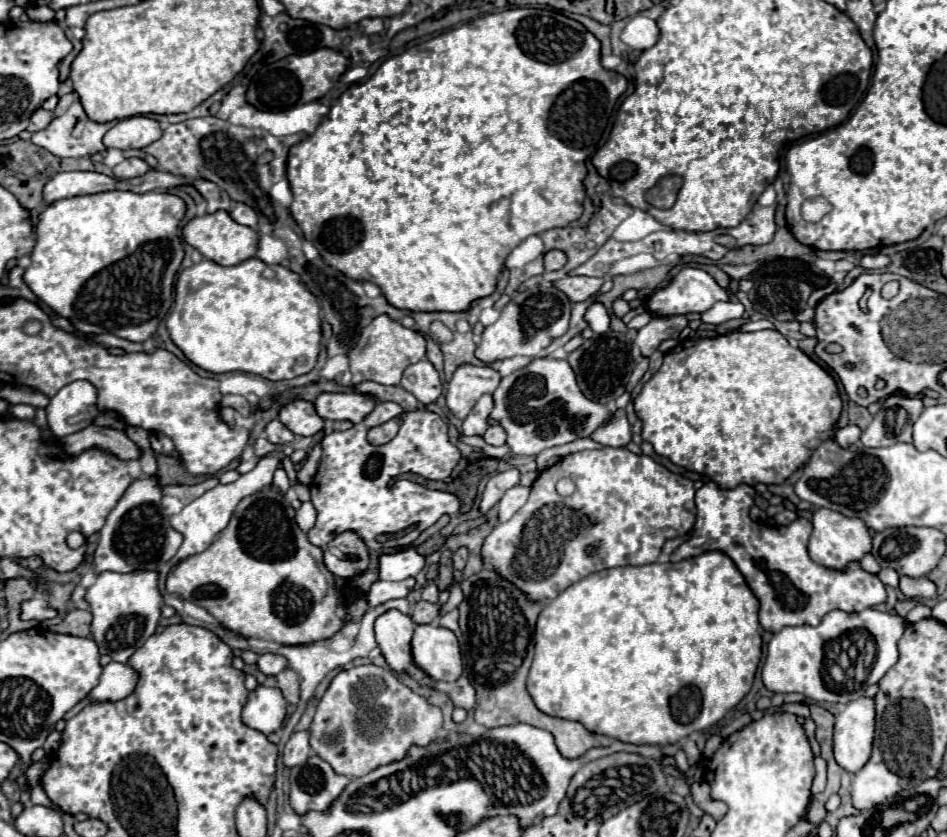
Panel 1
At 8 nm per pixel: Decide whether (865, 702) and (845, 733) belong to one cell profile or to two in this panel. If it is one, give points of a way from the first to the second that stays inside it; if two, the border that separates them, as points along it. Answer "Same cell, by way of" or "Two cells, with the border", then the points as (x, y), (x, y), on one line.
Same cell, by way of (846, 714)

